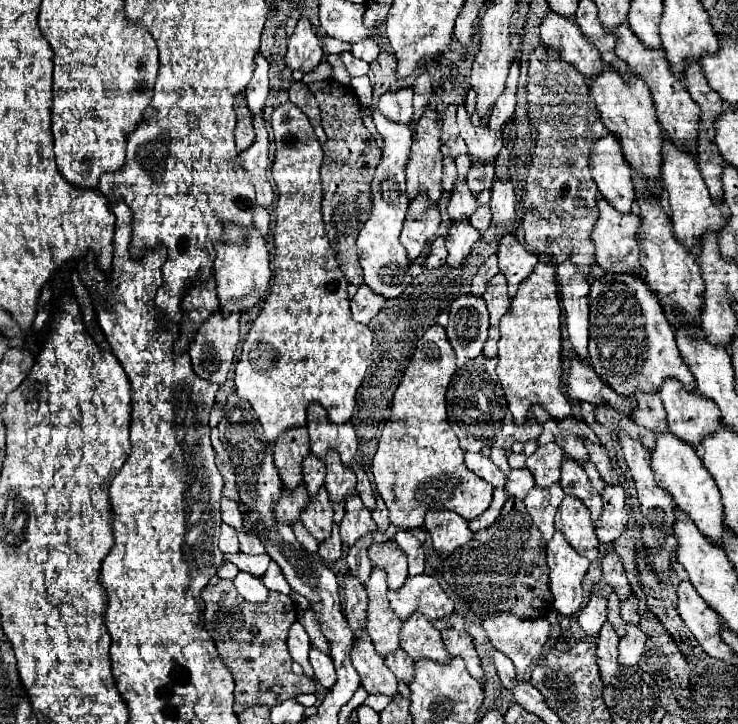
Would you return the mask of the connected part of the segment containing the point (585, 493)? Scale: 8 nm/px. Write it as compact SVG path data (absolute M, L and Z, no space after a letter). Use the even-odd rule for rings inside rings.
M563 456L559 484L561 484L561 488L563 488L565 494L571 494L571 496L579 498L591 510L593 522L597 522L597 518L601 516L601 496L591 486L591 482L589 482L589 478L583 472L583 468L581 468L579 462L575 462L573 458Z

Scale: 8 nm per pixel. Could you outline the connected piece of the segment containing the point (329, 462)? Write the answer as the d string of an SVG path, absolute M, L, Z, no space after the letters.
M329 450L325 456L325 466L327 466L327 476L325 476L325 490L329 494L329 500L333 504L335 516L333 520L339 524L345 516L345 496L347 494L357 494L355 490L355 474L351 468L343 466L339 460L339 454L335 450Z

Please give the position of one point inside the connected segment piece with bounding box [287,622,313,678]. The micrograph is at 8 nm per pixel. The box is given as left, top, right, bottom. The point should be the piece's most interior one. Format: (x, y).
(298, 642)

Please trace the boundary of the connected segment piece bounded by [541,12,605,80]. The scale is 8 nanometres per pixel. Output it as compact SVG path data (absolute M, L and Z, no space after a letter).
M549 12L541 24L541 40L545 46L557 50L559 58L575 66L587 80L599 76L605 66L597 54L597 48L593 48L581 34L575 20L569 22L567 18L559 18L559 14Z

